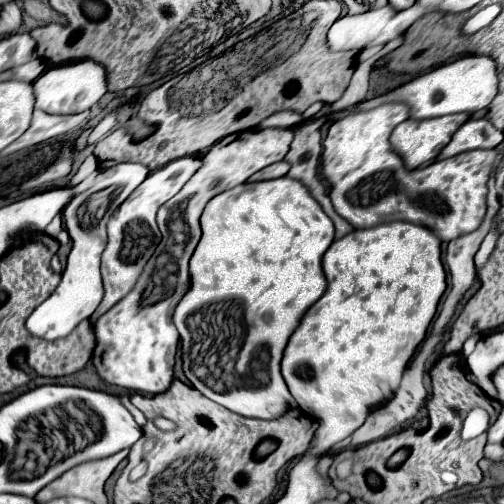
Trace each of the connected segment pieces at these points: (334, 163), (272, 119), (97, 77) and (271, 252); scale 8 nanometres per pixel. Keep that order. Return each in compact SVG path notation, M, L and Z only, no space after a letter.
M388 102L372 110L352 112L330 126L322 142L322 176L330 182L334 210L354 228L408 220L430 228L444 242L470 234L486 216L486 182L498 152L470 150L442 162L432 162L426 168L406 170L402 158L390 146L394 126L404 120L408 120L408 106Z
M284 110L284 112L276 112L276 114L272 114L272 116L268 116L266 120L262 120L260 124L258 124L258 128L294 128L294 126L298 126L300 122L302 122L304 118L300 116L300 114L296 114L296 112L288 112L288 110Z
M80 60L62 66L54 66L40 74L34 80L34 94L36 94L36 108L48 114L76 114L92 108L104 94L106 88L106 70L94 60Z
M288 176L276 178L276 180L264 180L264 182L244 182L236 188L230 188L218 196L214 196L202 214L202 238L190 258L190 288L184 294L184 298L178 302L174 310L174 324L180 332L180 342L182 342L182 362L184 362L184 374L192 382L196 390L200 390L206 398L214 400L220 406L226 406L228 410L246 416L246 418L262 418L262 420L274 420L280 418L286 410L296 408L296 400L286 388L286 382L280 374L280 360L282 352L288 344L290 334L296 330L300 318L304 312L326 292L326 278L322 272L322 256L328 250L328 246L334 240L334 224L332 220L324 214L320 204L310 196L308 188Z

